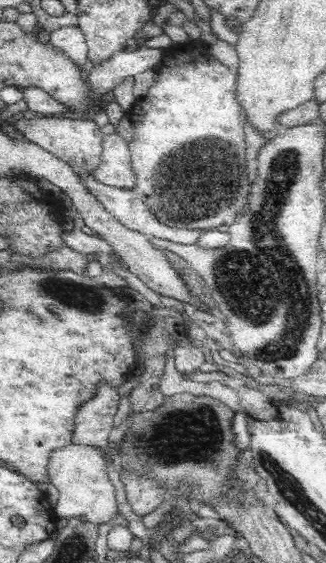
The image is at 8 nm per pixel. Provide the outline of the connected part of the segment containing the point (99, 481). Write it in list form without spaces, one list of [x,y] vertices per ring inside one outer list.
[[[71,444],[54,448],[46,458],[47,482],[59,491],[56,506],[53,507],[57,519],[68,519],[85,515],[87,520],[98,525],[108,521],[117,510],[114,486],[108,477],[108,463],[102,447],[96,445]]]

